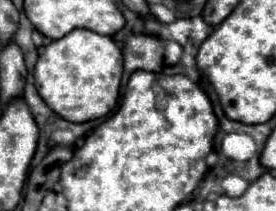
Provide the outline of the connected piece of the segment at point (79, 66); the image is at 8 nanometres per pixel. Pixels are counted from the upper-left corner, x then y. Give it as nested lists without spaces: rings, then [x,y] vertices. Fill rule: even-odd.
[[[83,28],[53,40],[35,64],[35,84],[41,98],[69,122],[89,122],[107,116],[117,106],[121,74],[121,48],[113,38]]]

